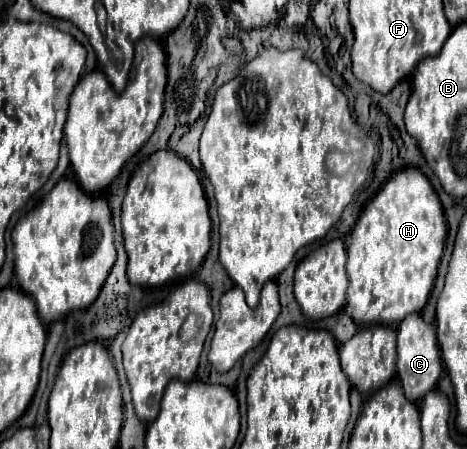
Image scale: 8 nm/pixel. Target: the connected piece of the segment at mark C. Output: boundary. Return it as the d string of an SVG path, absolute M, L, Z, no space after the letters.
M420 313L408 315L398 329L398 377L404 387L404 393L410 401L422 399L432 391L442 373L442 357L438 351L438 339L434 335L434 325L426 323Z

